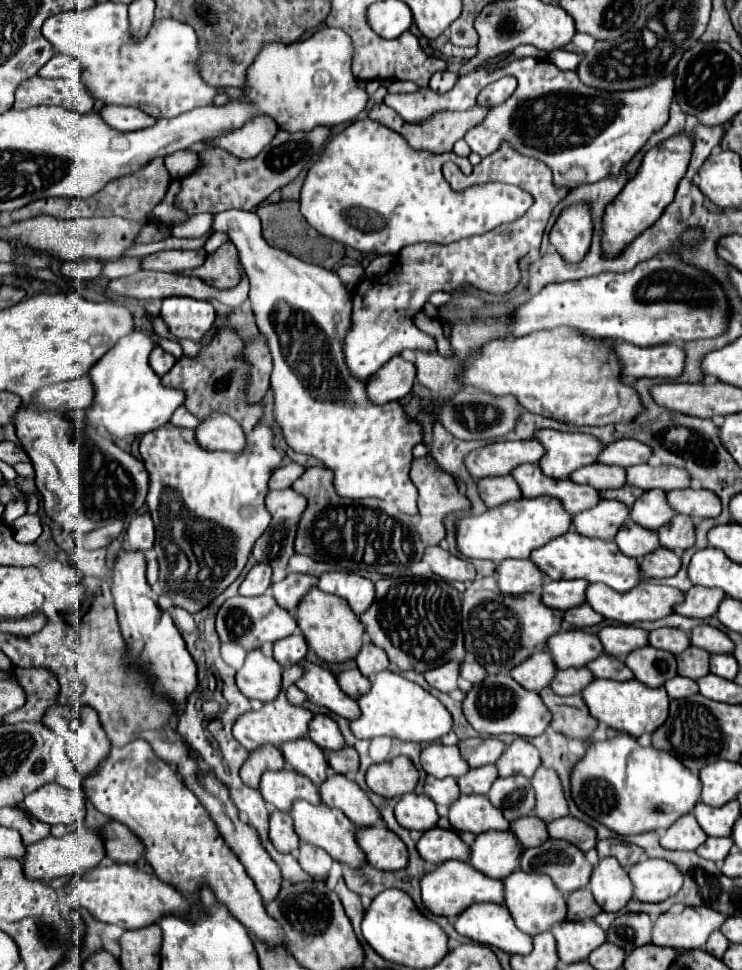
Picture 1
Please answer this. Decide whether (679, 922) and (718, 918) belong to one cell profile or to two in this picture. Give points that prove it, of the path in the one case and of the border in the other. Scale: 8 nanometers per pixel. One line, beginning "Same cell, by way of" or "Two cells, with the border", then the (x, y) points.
Same cell, by way of (699, 928)

